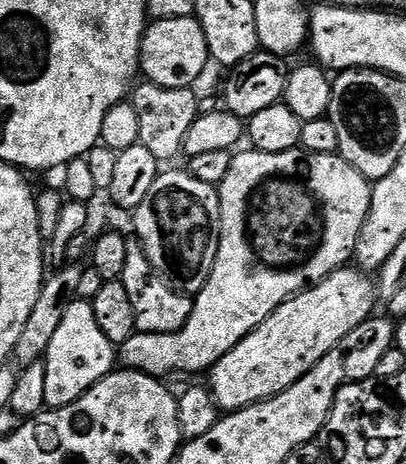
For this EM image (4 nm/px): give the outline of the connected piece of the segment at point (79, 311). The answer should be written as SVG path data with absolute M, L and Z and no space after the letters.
M75 300L70 304L59 329L51 339L51 344L47 344L43 361L47 372L45 405L50 410L75 404L75 400L79 400L87 391L95 388L99 380L113 373L115 347L111 340L107 340L107 336L103 336L103 331L95 320L92 301Z

